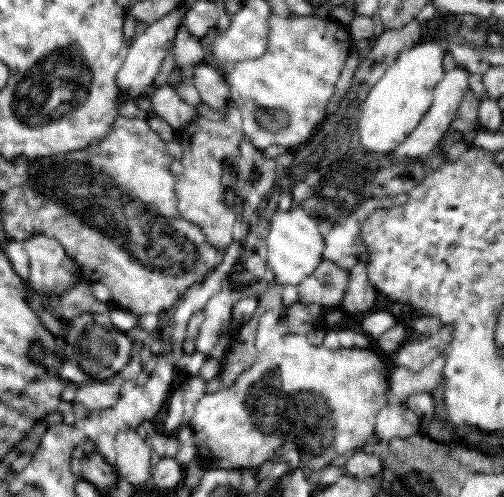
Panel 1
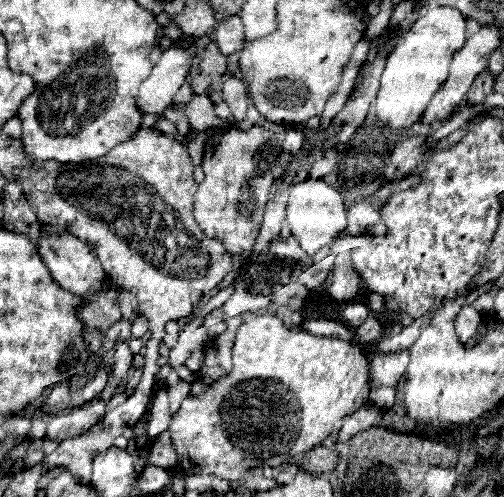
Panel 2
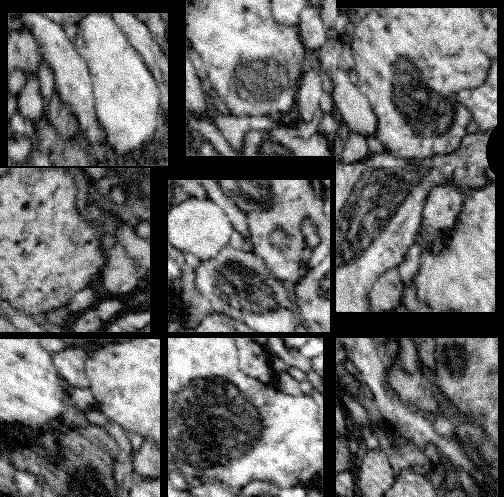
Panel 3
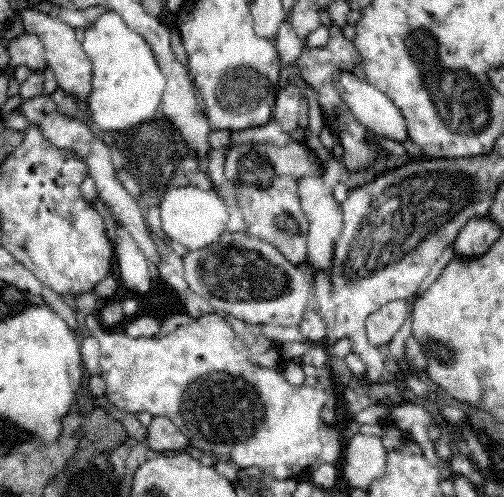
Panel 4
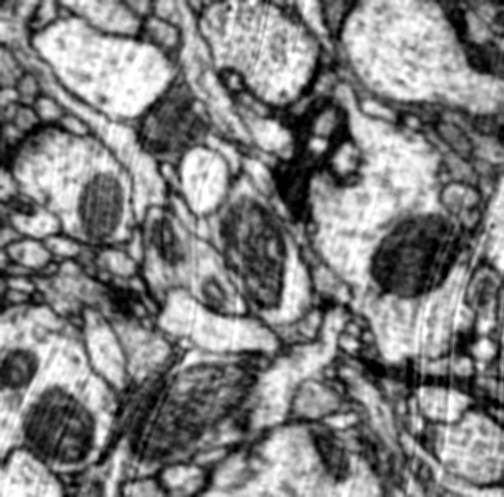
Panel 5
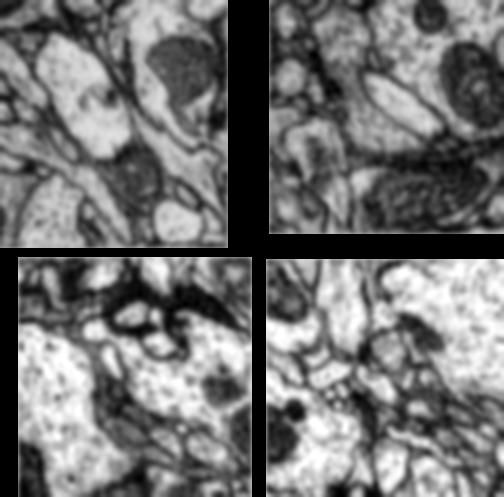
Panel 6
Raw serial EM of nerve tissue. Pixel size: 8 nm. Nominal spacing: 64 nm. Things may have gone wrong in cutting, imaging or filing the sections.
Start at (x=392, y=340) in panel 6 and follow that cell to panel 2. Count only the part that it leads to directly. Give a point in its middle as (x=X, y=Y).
(x=128, y=306)

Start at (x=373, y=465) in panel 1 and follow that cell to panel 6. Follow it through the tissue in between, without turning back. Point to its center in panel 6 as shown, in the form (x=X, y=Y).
(x=205, y=450)

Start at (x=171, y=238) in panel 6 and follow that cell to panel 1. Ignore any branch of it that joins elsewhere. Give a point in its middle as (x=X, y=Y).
(x=294, y=244)

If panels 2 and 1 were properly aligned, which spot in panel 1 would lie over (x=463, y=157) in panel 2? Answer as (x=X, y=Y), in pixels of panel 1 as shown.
(x=455, y=182)

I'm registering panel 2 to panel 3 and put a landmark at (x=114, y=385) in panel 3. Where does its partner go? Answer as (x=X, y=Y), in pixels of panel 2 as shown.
(x=355, y=384)

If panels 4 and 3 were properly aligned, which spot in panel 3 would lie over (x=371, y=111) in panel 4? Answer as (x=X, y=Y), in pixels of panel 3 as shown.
(x=359, y=121)

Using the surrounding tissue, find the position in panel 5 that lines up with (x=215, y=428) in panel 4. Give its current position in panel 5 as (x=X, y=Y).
(x=443, y=248)

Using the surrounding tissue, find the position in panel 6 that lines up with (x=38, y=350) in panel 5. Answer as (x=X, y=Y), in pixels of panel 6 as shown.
(x=409, y=31)

